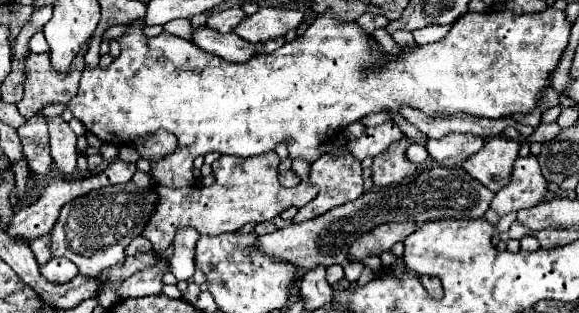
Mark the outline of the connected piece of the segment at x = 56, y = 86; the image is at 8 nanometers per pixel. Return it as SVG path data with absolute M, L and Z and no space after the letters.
M85 44L79 54L75 56L75 60L71 62L69 70L67 72L59 72L51 66L51 60L49 60L49 52L47 54L29 54L27 58L27 80L25 80L25 96L23 100L17 104L21 116L25 118L31 118L35 114L39 114L47 104L53 104L53 102L59 102L59 104L67 104L67 100L71 100L75 94L77 94L77 86L79 86L79 78L81 78L81 72L85 68L85 62L83 62L83 56L87 54L89 50L89 44Z

